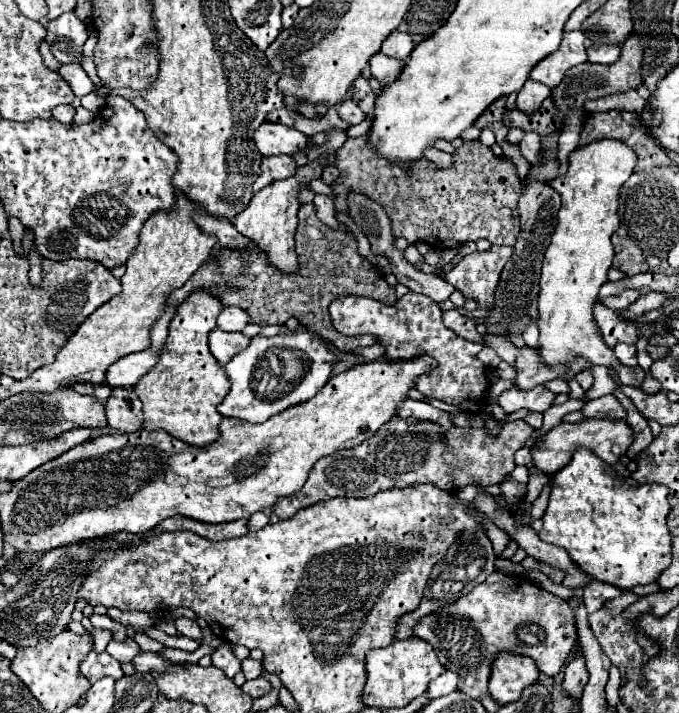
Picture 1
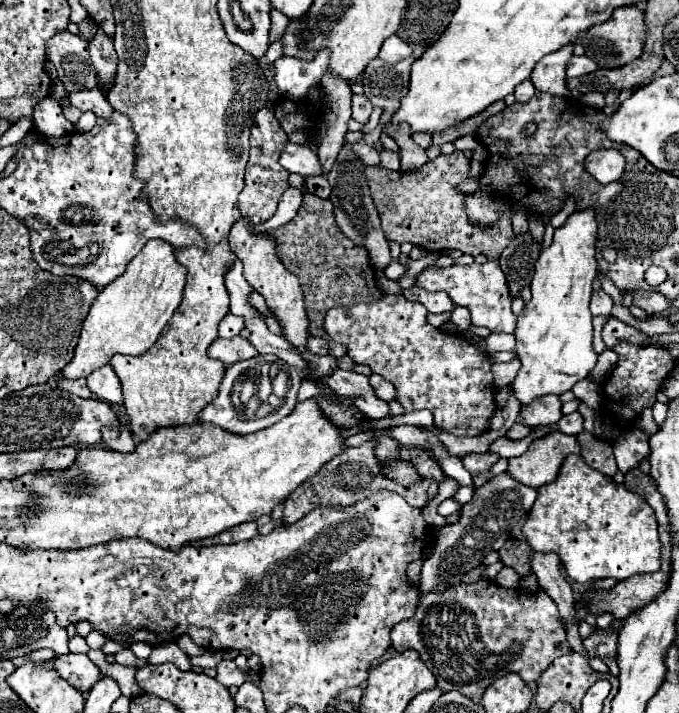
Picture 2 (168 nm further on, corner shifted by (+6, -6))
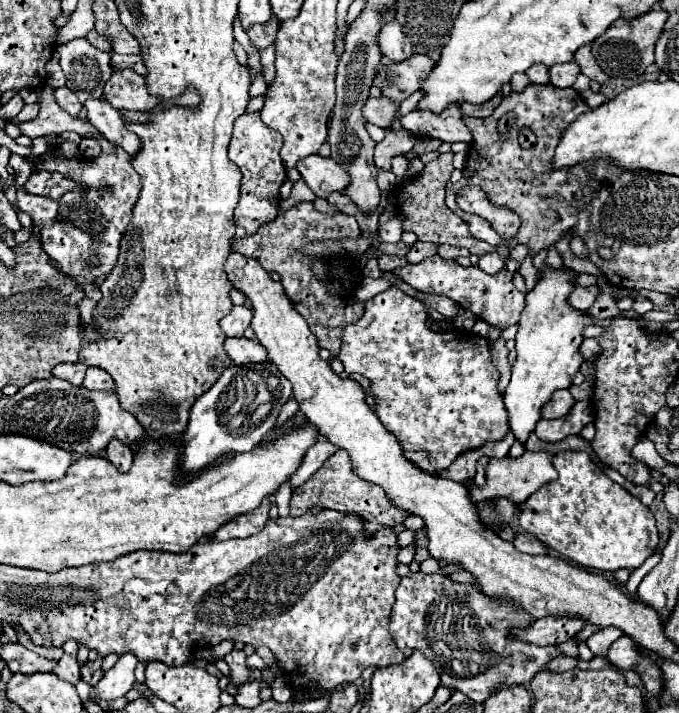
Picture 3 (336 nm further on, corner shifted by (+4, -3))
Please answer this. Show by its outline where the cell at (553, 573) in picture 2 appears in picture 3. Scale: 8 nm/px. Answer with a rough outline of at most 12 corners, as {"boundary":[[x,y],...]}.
{"boundary":[[519,533],[513,545],[529,555],[547,555],[537,537]]}

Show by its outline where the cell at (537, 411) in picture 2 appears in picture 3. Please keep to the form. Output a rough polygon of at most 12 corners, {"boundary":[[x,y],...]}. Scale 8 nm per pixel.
{"boundary":[[567,389],[555,391],[541,407],[543,419],[569,413],[575,399]]}

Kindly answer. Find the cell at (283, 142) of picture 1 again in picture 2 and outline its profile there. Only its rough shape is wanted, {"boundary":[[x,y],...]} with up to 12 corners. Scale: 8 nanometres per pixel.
{"boundary":[[289,142],[279,162],[303,178],[323,174],[317,154]]}

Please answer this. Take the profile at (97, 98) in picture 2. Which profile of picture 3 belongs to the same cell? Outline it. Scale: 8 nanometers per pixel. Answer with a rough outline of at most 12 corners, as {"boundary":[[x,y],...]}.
{"boundary":[[103,97],[83,103],[87,119],[129,155],[139,139]]}

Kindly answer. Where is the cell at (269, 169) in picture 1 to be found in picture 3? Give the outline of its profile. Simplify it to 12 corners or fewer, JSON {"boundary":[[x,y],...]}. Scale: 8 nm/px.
{"boundary":[[243,113],[229,157],[243,173],[235,225],[253,235],[279,213],[283,137]]}

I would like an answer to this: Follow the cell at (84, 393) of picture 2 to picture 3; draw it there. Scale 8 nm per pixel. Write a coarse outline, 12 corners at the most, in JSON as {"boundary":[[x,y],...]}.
{"boundary":[[55,365],[53,375],[81,385],[87,365]]}

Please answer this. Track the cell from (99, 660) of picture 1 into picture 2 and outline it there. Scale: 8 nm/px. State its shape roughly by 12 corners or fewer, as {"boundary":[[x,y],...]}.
{"boundary":[[87,654],[57,656],[53,668],[77,690],[101,678]]}

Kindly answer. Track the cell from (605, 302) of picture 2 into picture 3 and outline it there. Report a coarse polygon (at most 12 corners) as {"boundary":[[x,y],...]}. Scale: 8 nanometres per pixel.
{"boundary":[[597,285],[577,287],[571,303],[579,309],[589,309],[599,295]]}

